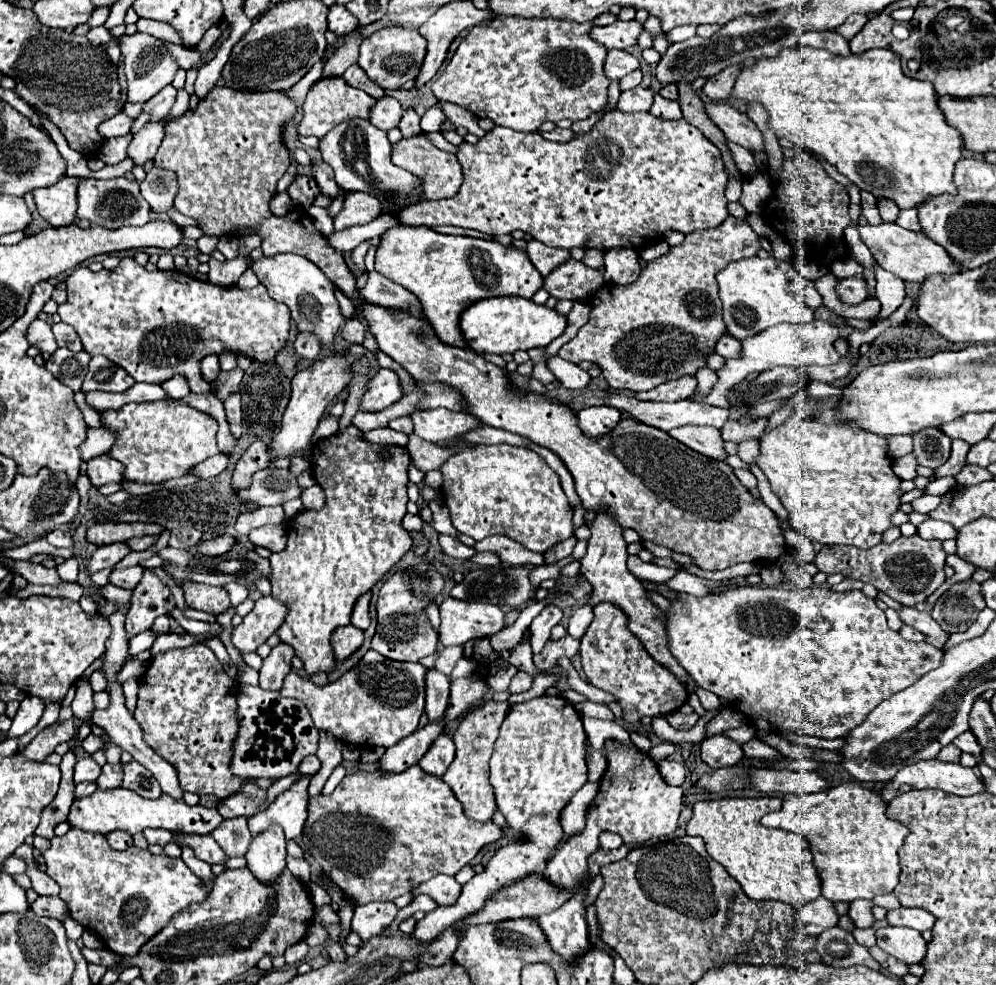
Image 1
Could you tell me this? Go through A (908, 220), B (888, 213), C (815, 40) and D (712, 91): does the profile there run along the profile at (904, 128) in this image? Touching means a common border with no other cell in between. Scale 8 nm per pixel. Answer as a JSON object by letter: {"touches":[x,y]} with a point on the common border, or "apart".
{"A":{"touches":[908,208]},"B":{"touches":[891,200]},"C":{"touches":[825,49]},"D":{"touches":[736,80]}}

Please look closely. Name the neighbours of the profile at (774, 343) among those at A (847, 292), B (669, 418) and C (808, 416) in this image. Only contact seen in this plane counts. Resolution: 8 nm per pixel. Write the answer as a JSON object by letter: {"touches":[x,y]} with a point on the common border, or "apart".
{"A":"apart","B":{"touches":[708,403]},"C":"apart"}

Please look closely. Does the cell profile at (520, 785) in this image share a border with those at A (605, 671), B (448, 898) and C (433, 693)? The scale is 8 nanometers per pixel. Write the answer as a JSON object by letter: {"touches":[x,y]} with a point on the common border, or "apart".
{"A":"apart","B":{"touches":[456,900]},"C":"apart"}

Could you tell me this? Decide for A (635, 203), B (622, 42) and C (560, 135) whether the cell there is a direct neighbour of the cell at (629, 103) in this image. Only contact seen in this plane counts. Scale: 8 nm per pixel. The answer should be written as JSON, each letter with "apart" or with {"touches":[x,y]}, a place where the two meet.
{"A":{"touches":[630,111]},"B":"apart","C":"apart"}

